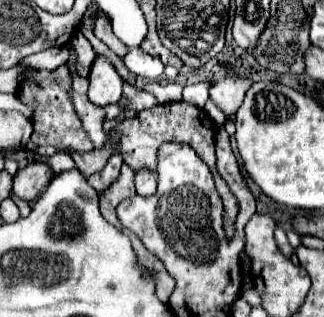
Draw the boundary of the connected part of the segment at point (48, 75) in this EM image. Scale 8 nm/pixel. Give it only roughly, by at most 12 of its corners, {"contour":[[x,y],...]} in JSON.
{"contour":[[27,70],[33,146],[93,150],[73,108],[71,72]]}

